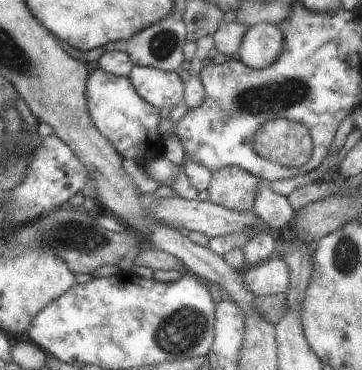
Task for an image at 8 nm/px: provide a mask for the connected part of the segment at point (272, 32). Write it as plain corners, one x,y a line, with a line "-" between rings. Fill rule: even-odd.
257,23
241,38
235,58
247,67
263,69
277,59
282,48
282,33
273,24

